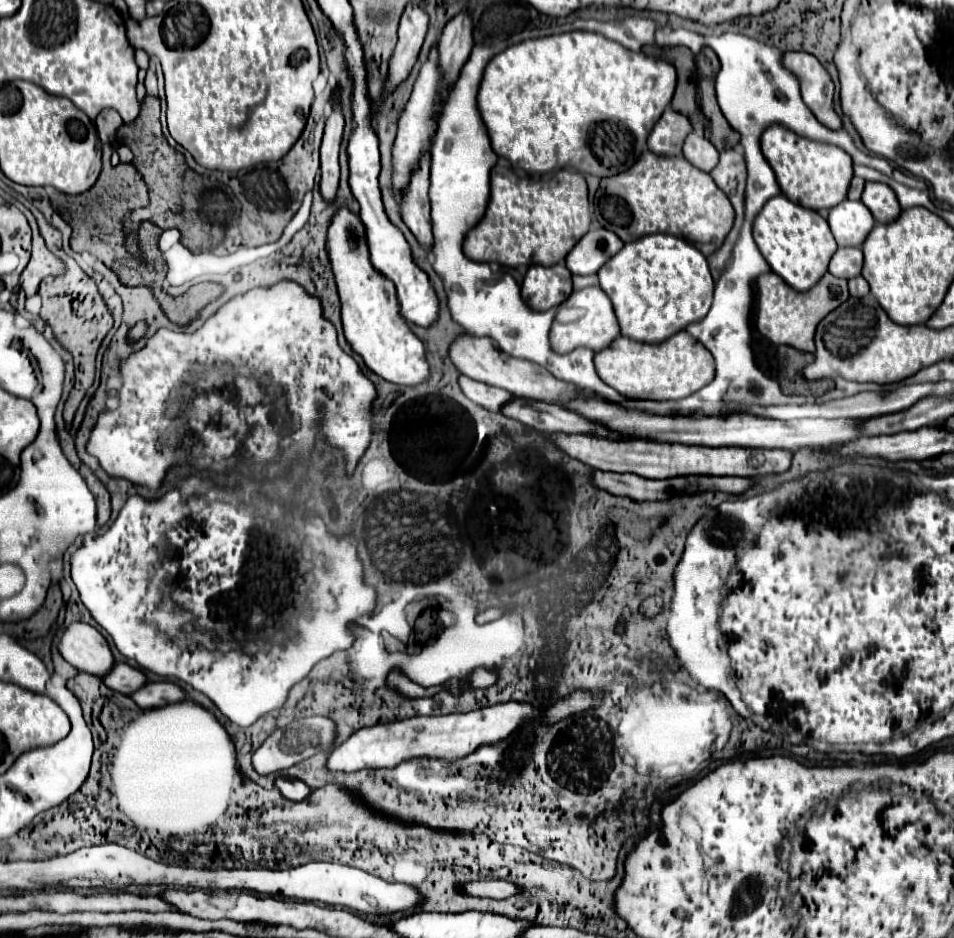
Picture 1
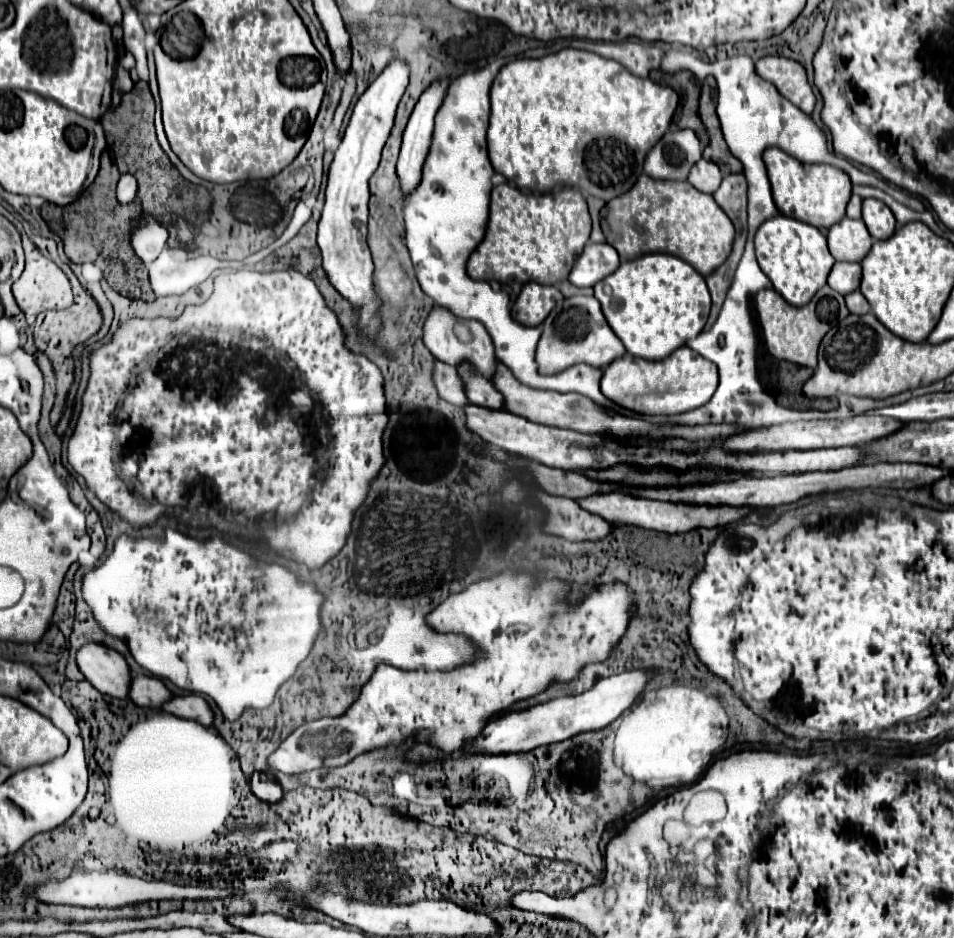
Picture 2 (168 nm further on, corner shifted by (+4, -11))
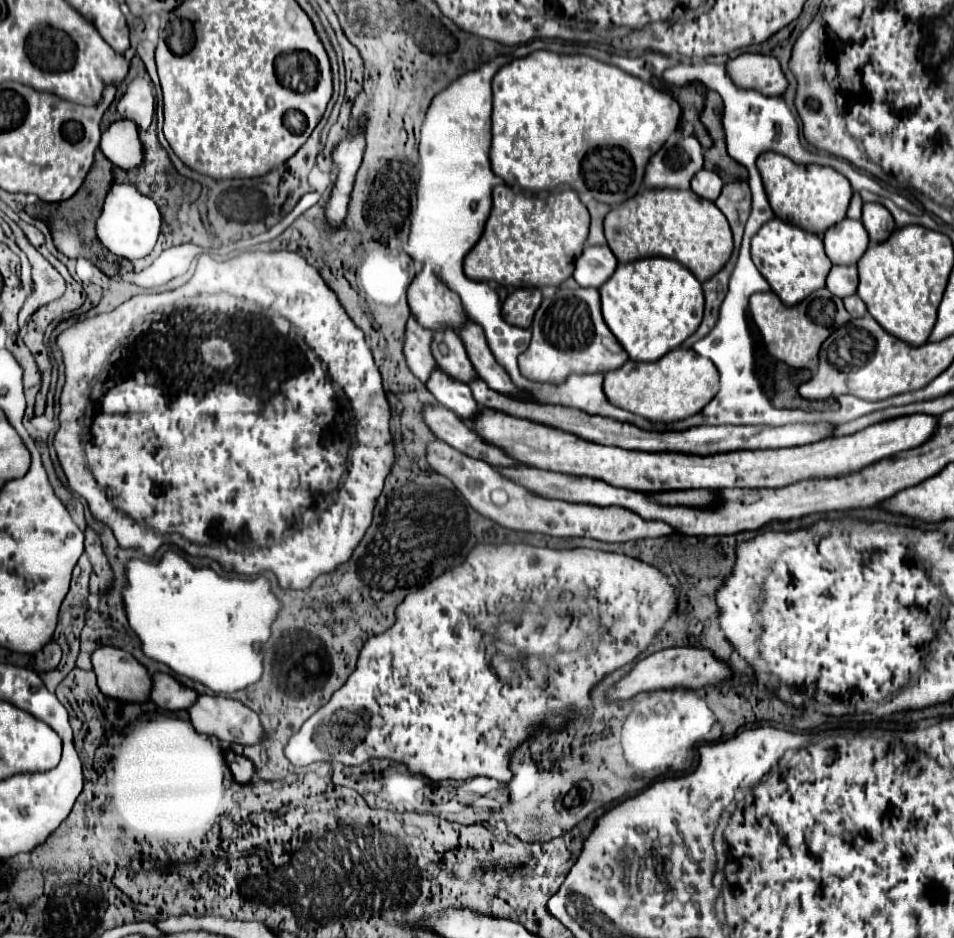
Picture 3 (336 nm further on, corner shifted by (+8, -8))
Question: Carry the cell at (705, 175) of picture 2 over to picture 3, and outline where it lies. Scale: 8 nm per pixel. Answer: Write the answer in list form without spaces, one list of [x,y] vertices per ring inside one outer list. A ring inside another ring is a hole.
[[[706,169],[698,171],[698,173],[694,175],[694,179],[692,179],[692,191],[694,191],[696,195],[708,199],[708,201],[718,199],[718,195],[720,195],[720,191],[722,191],[722,185],[724,185],[722,179],[720,179],[714,171],[706,171]]]

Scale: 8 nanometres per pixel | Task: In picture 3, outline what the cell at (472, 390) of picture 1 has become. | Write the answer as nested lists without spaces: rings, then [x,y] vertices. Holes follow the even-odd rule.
[[[410,313],[410,319],[406,321],[406,335],[404,335],[404,357],[410,371],[426,383],[432,369],[436,367],[436,361],[430,351],[432,333],[426,331],[426,327],[418,327],[418,321]]]

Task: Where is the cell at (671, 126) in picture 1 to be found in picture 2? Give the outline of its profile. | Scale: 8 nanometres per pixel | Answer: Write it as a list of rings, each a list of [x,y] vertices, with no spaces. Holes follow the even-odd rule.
[[[668,130],[646,156],[644,172],[656,180],[686,180],[690,166],[698,162],[700,156],[702,156],[702,146],[692,130],[676,130],[676,132]]]

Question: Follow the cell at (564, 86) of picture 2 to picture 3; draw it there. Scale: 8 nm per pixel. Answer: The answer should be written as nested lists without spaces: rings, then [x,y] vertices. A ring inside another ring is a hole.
[[[534,51],[528,57],[504,65],[496,73],[492,89],[492,171],[504,179],[506,185],[518,185],[534,195],[558,185],[568,185],[576,193],[590,193],[596,201],[612,207],[624,203],[642,191],[648,159],[658,153],[658,147],[666,143],[680,121],[680,105],[670,95],[588,55]]]

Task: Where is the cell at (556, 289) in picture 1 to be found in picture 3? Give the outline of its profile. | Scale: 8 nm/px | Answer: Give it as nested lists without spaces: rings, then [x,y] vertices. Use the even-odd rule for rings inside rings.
[[[518,289],[502,303],[502,319],[510,325],[528,329],[540,301],[540,289]]]

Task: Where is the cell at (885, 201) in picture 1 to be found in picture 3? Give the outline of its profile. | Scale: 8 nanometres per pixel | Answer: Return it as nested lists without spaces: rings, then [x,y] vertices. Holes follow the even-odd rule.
[[[864,203],[862,223],[870,235],[870,241],[874,241],[874,243],[886,241],[892,235],[892,231],[896,229],[890,211],[886,211],[886,207],[882,207],[878,203]]]

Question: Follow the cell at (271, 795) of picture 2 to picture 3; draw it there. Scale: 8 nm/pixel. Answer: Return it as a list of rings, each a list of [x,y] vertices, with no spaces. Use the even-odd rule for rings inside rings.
[[[224,747],[224,757],[226,757],[226,763],[228,763],[228,769],[232,771],[234,779],[240,781],[240,783],[248,783],[254,775],[254,765],[250,759],[242,757],[242,755],[236,755],[230,747]]]

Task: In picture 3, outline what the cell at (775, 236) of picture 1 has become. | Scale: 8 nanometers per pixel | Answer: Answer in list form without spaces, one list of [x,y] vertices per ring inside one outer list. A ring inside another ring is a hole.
[[[778,217],[764,223],[752,237],[752,261],[784,305],[796,305],[810,293],[822,289],[826,275],[832,269],[832,263],[826,257],[822,239],[818,235],[790,225]]]

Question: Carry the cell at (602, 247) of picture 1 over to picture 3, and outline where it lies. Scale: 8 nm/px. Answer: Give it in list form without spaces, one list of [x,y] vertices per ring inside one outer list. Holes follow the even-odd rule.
[[[586,247],[576,261],[574,279],[580,287],[602,287],[602,283],[616,271],[616,257],[610,247]]]

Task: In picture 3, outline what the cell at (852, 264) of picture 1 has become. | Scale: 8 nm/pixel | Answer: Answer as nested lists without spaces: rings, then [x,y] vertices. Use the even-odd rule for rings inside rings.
[[[844,265],[832,267],[832,271],[828,273],[828,279],[826,279],[826,287],[830,289],[832,295],[838,295],[840,299],[854,295],[856,287],[858,287],[856,267],[854,265],[850,265],[850,267],[844,267]]]

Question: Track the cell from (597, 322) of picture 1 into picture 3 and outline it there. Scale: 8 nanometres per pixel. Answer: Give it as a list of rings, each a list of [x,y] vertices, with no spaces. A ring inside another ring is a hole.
[[[556,289],[552,295],[546,295],[534,315],[532,323],[532,343],[518,357],[520,371],[530,381],[550,381],[564,383],[572,373],[608,373],[612,369],[622,367],[628,361],[624,347],[614,339],[608,331],[602,311],[600,311],[600,295],[598,289]]]

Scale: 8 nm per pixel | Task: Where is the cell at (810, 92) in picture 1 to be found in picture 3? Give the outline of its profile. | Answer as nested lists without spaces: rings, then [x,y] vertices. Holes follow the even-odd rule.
[[[742,53],[726,63],[726,73],[742,89],[758,89],[762,95],[782,95],[788,81],[774,57]]]

